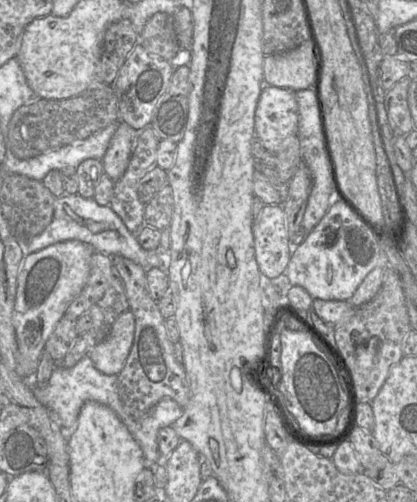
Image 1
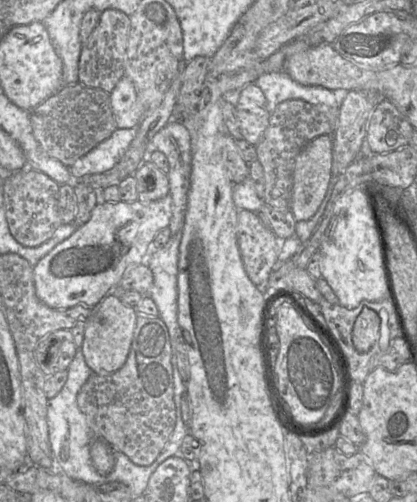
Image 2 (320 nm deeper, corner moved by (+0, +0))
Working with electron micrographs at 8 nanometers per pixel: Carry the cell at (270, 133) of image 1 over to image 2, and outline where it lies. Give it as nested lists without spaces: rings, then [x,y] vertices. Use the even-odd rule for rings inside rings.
[[[255,83],[246,85],[235,95],[235,107],[243,139],[256,146],[271,116],[263,91]]]

